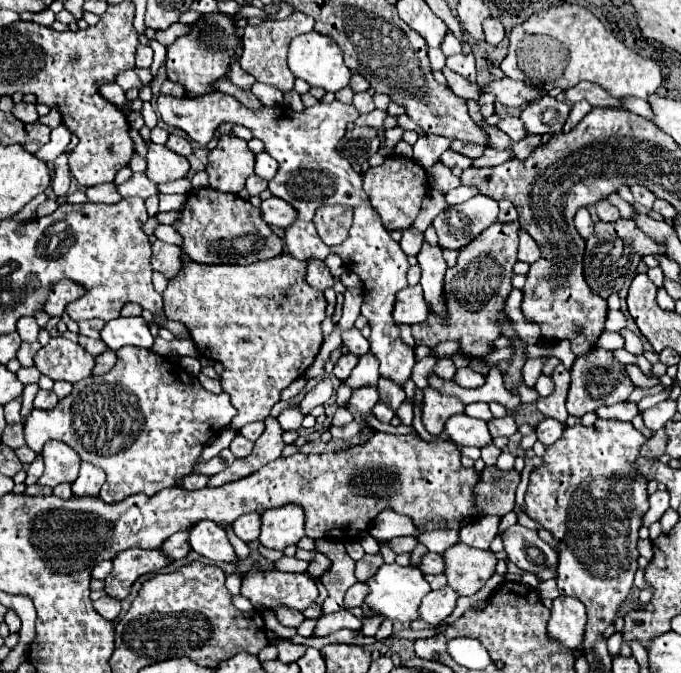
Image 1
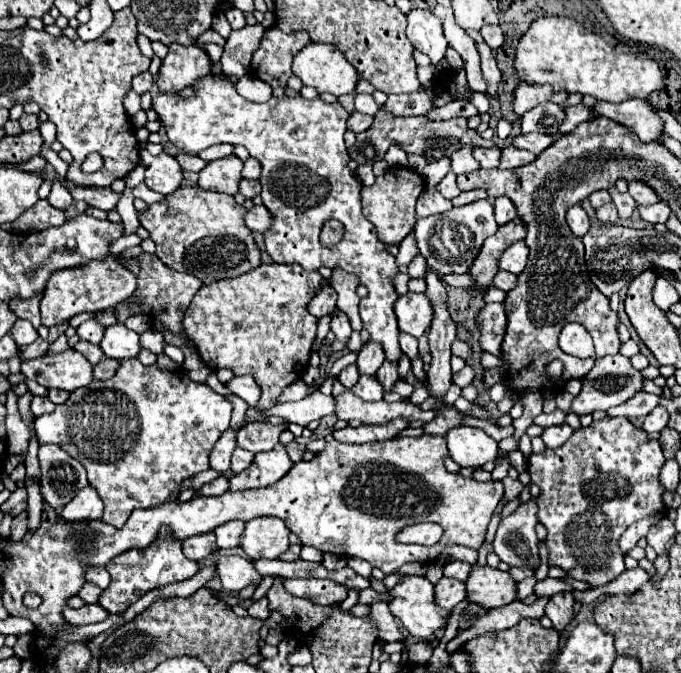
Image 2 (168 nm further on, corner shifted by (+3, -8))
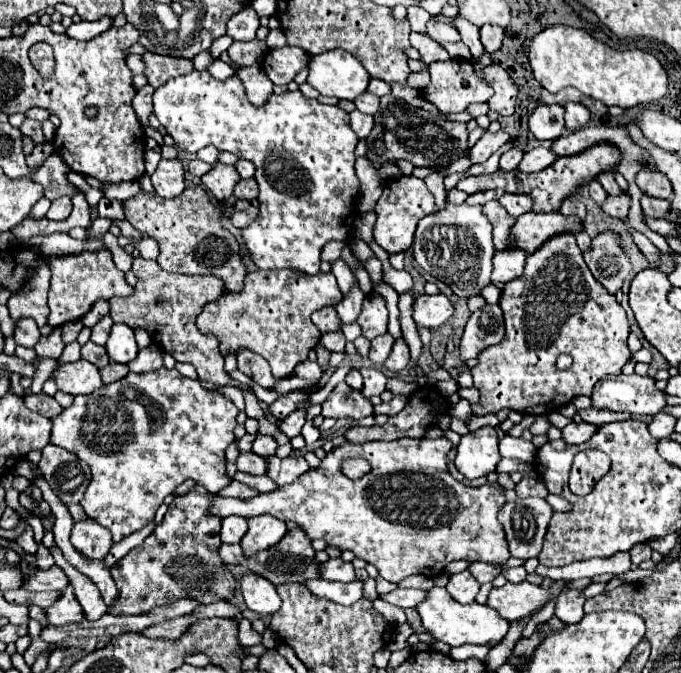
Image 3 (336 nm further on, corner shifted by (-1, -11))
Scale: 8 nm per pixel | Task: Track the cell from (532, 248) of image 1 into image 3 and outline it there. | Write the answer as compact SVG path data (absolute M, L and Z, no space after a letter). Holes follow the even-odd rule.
M506 249L500 253L494 253L494 269L492 269L492 281L508 283L522 275L526 263L526 253L522 249Z

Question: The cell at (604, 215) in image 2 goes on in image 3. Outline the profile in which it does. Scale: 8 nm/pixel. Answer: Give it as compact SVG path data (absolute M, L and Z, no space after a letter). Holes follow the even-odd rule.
M624 191L620 195L614 195L614 197L606 197L606 201L602 203L602 209L606 215L612 215L612 217L626 217L628 211L630 211L630 195Z

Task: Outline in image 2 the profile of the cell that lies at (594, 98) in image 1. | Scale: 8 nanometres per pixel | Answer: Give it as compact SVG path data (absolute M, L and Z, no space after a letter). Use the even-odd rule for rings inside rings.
M630 98L624 102L602 102L598 100L594 104L594 114L606 116L638 134L642 142L660 142L660 132L662 132L662 120L650 110L650 106L644 100Z

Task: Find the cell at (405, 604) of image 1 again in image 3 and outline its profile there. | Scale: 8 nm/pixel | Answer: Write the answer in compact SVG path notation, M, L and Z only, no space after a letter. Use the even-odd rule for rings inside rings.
M432 587L430 595L416 609L418 609L420 617L422 617L424 629L436 641L442 641L442 643L446 643L450 647L460 647L460 645L466 645L466 643L494 647L494 645L498 645L504 639L504 635L510 629L510 623L506 619L502 619L498 615L498 611L494 611L492 607L480 605L476 601L468 603L468 605L456 603L452 599L452 595L446 589L442 589L442 587Z

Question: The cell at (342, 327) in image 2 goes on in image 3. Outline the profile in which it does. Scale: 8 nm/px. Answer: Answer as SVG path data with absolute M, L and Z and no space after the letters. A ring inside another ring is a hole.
M354 285L350 289L350 293L346 293L342 297L342 301L336 305L338 317L342 319L342 323L354 323L356 317L360 315L360 307L362 307L362 299L366 297L366 293L360 289L360 285Z

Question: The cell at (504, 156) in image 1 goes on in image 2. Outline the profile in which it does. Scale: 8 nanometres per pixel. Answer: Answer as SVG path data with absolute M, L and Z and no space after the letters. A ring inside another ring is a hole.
M506 146L502 148L502 160L498 164L498 168L518 168L518 166L526 166L534 160L536 156L528 150L518 150L514 146Z

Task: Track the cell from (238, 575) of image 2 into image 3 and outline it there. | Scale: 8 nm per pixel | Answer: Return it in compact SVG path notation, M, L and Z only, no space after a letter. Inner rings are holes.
M250 573L240 581L240 587L248 609L252 609L262 617L274 615L274 611L278 611L278 607L282 605L280 595L276 593L276 587L272 587L268 579L260 579L258 575Z

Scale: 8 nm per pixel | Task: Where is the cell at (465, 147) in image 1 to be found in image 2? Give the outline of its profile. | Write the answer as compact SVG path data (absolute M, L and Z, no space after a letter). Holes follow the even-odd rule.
M474 148L474 158L480 168L496 168L500 160L500 148Z

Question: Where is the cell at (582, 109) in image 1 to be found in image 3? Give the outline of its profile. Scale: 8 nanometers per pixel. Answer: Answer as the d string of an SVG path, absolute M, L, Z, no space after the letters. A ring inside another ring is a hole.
M568 101L568 103L564 105L564 109L566 109L564 121L566 121L566 127L568 127L570 131L576 131L576 129L584 127L584 125L588 123L588 119L590 119L590 111L588 111L582 103L572 103L572 101Z

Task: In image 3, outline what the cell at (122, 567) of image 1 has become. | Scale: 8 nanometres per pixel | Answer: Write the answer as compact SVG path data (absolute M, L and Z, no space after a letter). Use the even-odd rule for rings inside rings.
M196 485L186 495L176 497L170 503L162 525L154 529L154 539L150 537L150 543L146 543L144 549L134 549L112 569L112 579L118 585L120 597L108 613L144 615L184 597L192 597L200 605L210 605L222 599L230 601L238 589L238 581L218 555L218 547L222 545L222 519L218 519L218 515L210 515L210 503L214 497L216 495Z

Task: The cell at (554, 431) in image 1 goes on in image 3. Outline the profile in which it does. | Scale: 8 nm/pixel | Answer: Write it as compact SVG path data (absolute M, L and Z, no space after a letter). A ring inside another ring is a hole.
M568 423L564 429L562 429L562 439L570 445L580 445L584 443L586 439L590 439L594 435L594 431L598 431L598 425L590 425L590 423Z

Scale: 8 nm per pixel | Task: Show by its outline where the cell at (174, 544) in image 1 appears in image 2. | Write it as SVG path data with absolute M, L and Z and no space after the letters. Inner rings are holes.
M202 534L202 536L192 536L192 538L186 538L182 540L182 552L188 560L194 560L194 562L200 562L202 558L206 558L216 546L216 540L214 540L214 534Z

